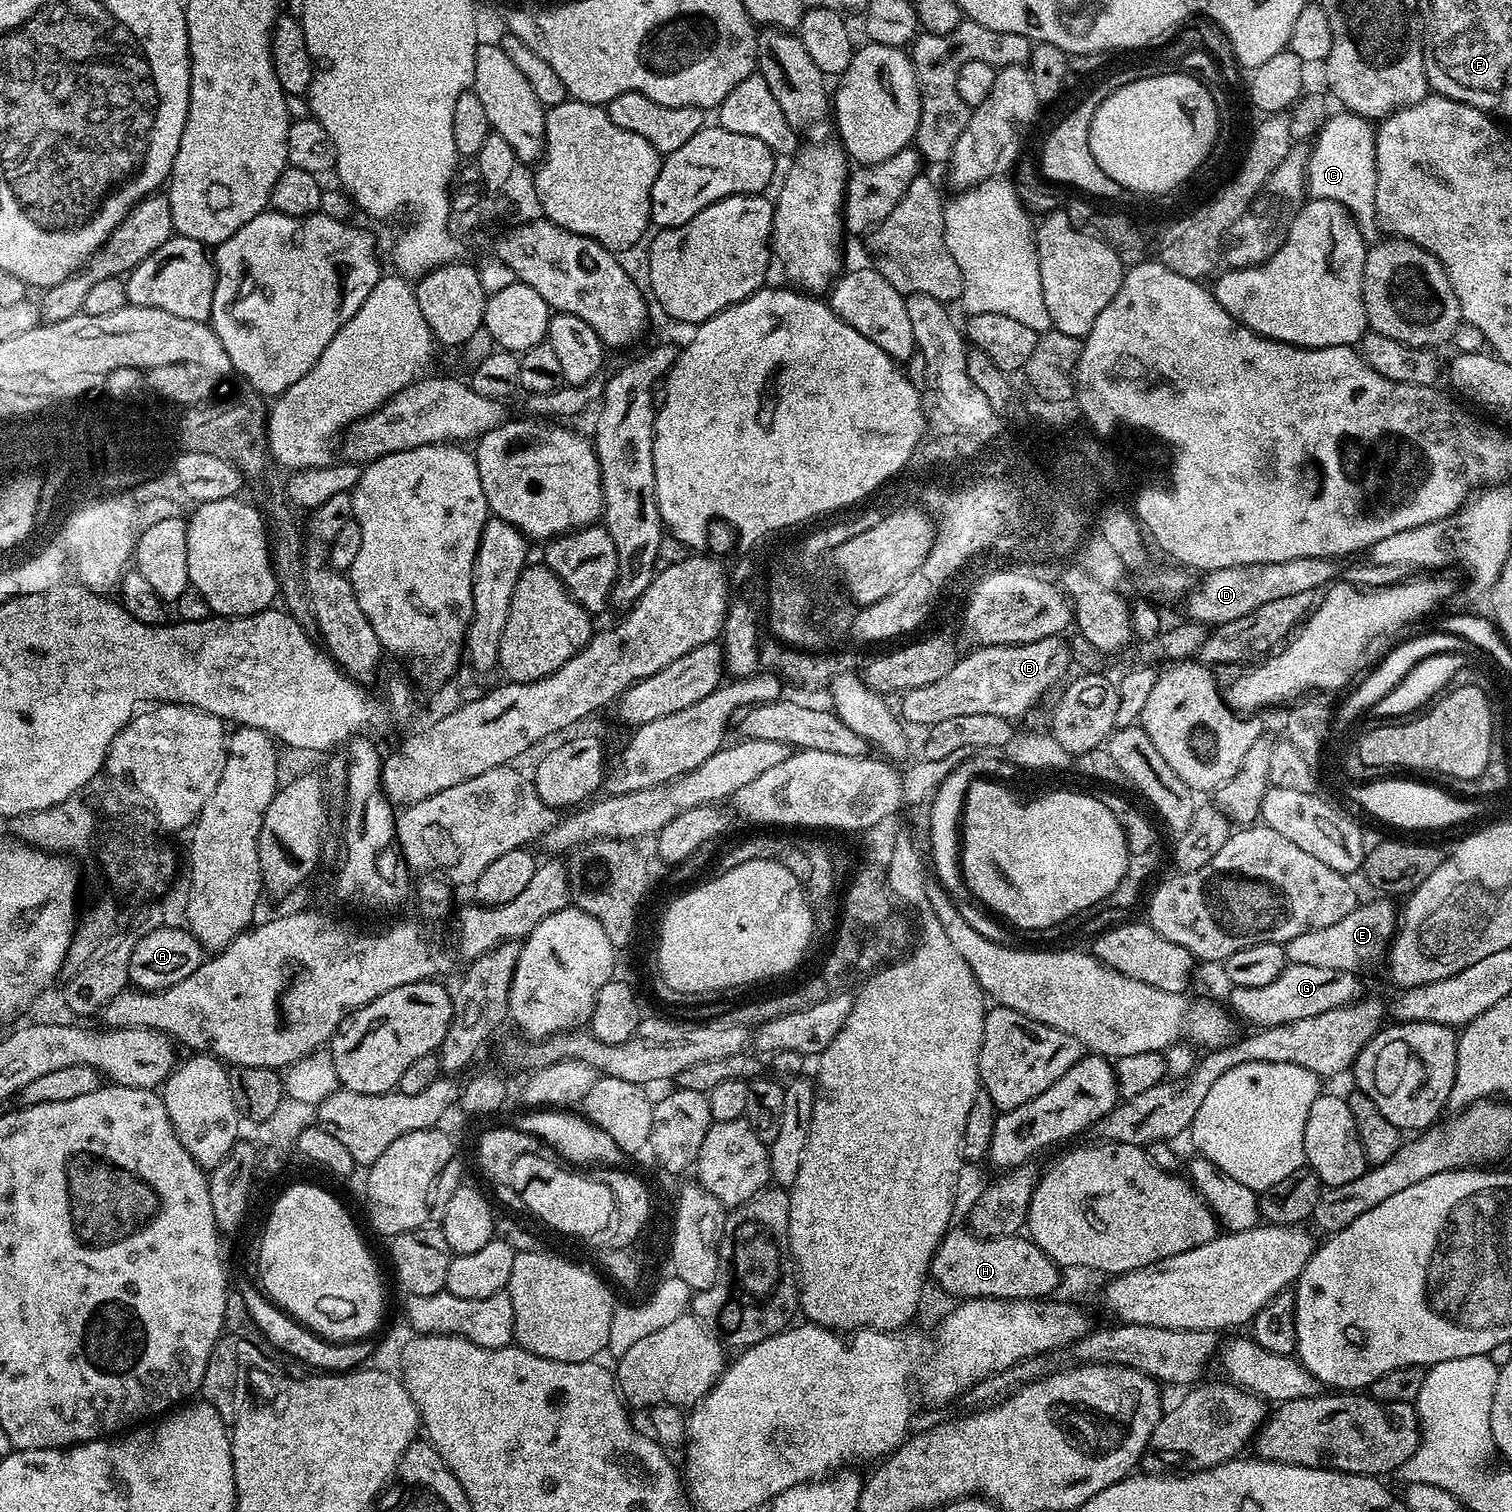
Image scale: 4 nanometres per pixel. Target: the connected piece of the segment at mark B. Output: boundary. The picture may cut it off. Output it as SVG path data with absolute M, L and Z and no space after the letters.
M1060 636L1029 644L976 646L965 651L956 665L938 682L903 693L898 712L909 725L931 726L962 714L998 714L1015 721L1040 704L1039 700L1059 682L1070 667L1069 645Z

